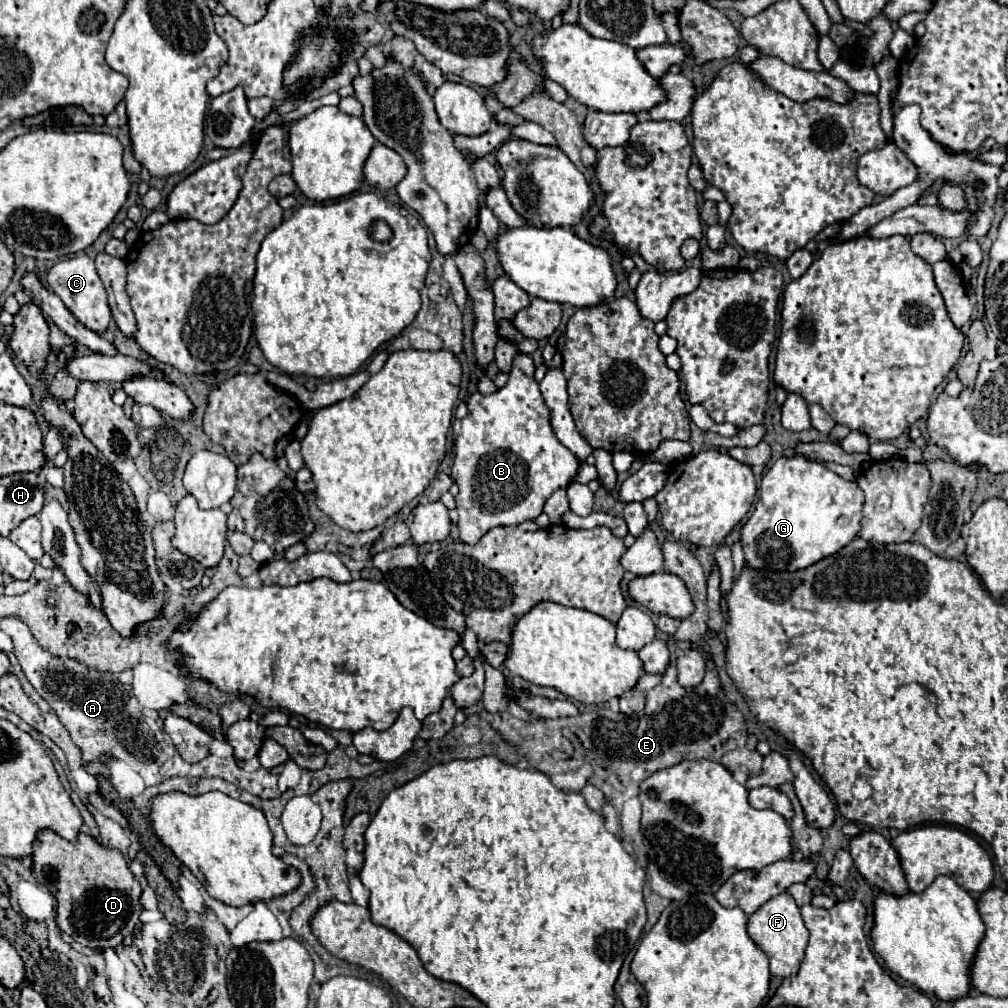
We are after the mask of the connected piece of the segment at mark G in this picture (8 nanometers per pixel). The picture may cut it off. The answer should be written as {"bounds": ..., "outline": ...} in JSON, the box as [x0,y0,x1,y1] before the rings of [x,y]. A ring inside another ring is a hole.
{"bounds":[741,455,863,571],"outline":[[[801,455],[793,459],[777,459],[773,467],[765,473],[759,489],[759,503],[741,529],[741,545],[745,551],[747,567],[759,571],[799,571],[815,565],[817,561],[843,549],[849,541],[853,541],[859,535],[863,519],[861,505],[863,491],[855,481],[845,481],[837,473]]]}

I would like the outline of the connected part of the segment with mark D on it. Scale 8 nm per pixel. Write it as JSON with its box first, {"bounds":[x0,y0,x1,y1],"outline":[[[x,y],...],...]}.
{"bounds":[33,831,143,949],"outline":[[[41,831],[35,839],[33,849],[33,871],[39,883],[47,885],[57,899],[57,925],[71,939],[91,949],[117,949],[123,945],[125,937],[133,937],[139,929],[139,915],[143,911],[141,905],[141,885],[135,875],[129,871],[127,861],[121,851],[99,845],[93,837],[81,833],[79,841],[71,843],[59,837],[53,831]]]}

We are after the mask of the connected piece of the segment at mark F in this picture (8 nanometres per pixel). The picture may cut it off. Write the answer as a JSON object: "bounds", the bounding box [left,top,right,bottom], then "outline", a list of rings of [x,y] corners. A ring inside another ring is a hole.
{"bounds":[747,893,809,979],"outline":[[[781,893],[773,899],[769,899],[759,911],[755,911],[749,917],[747,931],[749,931],[749,937],[767,953],[767,957],[771,961],[773,977],[783,979],[783,977],[791,977],[797,971],[797,967],[803,959],[803,953],[805,953],[805,947],[809,943],[809,931],[803,923],[803,917],[801,917],[801,911],[799,911],[795,899],[789,893]]]}

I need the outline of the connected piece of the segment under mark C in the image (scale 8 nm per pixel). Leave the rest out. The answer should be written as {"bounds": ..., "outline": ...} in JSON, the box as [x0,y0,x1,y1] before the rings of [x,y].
{"bounds":[47,255,111,333],"outline":[[[77,255],[65,261],[55,263],[49,271],[47,271],[47,283],[51,287],[51,291],[67,305],[67,309],[75,315],[75,319],[79,323],[83,323],[87,329],[95,331],[95,333],[103,333],[109,327],[111,321],[111,309],[107,303],[107,291],[97,275],[95,263],[87,257],[87,255]]]}

